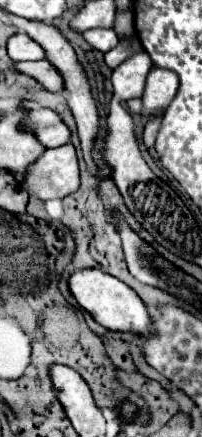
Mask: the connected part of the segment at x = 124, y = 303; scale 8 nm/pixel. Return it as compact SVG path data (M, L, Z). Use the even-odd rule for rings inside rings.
M79 270L79 272L71 274L69 288L71 288L73 296L77 298L77 302L95 318L95 322L99 322L107 330L143 334L143 332L151 330L151 326L153 326L153 318L151 318L145 302L139 298L139 294L133 288L129 288L125 282L113 278L111 274L105 274L101 270Z

